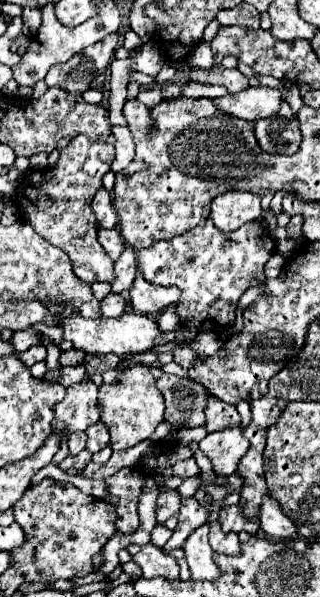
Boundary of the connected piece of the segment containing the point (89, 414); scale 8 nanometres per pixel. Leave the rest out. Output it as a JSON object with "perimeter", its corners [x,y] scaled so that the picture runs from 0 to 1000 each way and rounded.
{"perimeter":[[[244,640],[213,650],[213,660],[194,673],[169,680],[169,704],[163,720],[188,727],[188,754],[169,760],[163,777],[188,777],[213,757],[213,730],[250,720],[275,720],[294,707],[313,704],[300,687],[306,673],[306,650],[294,640]]]}

